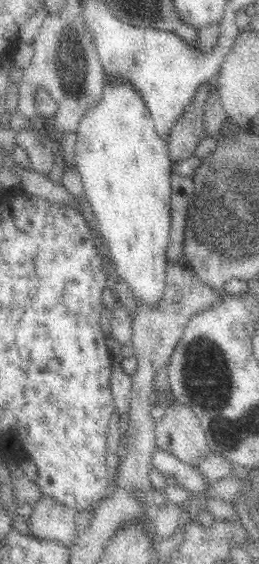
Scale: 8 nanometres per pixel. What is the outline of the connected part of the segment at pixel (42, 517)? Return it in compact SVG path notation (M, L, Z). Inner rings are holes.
M41 495L32 504L32 513L24 519L24 522L31 537L52 539L70 545L79 534L74 521L78 516L58 500Z

